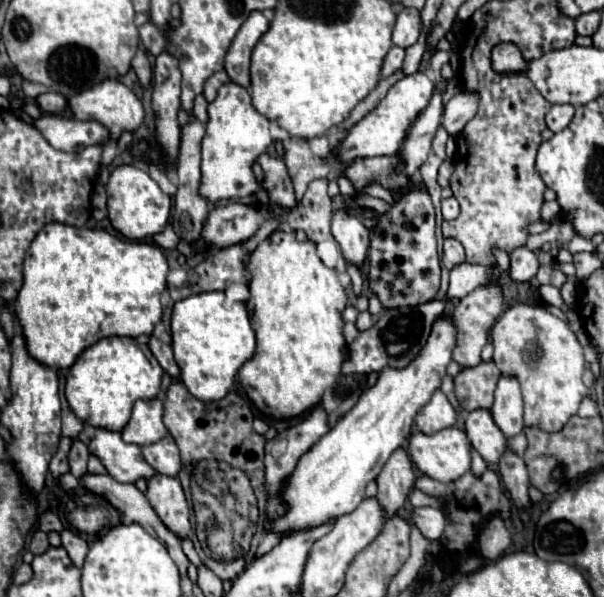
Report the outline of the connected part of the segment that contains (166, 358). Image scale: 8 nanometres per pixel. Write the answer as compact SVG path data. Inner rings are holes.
M154 335L150 337L148 347L150 347L150 351L154 353L154 357L158 359L158 363L162 365L162 369L168 371L172 377L178 377L180 371L178 371L178 365L176 365L176 361L174 361L174 357L172 357L172 347L166 345L166 343L162 343L162 341L156 339Z

